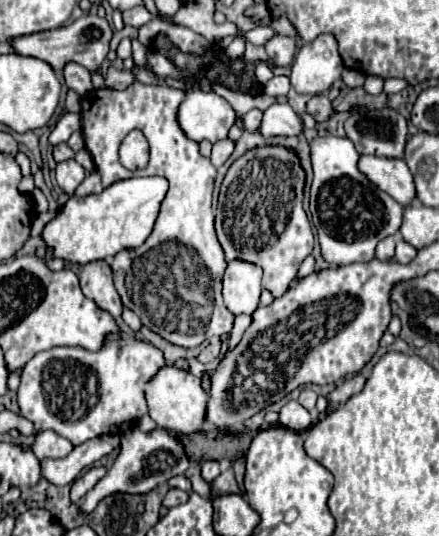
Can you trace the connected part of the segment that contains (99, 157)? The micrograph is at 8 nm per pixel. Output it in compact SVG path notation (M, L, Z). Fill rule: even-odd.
M140 81L132 83L130 87L126 87L124 91L116 91L116 89L110 89L110 87L102 87L102 89L94 89L90 93L86 93L80 101L82 105L82 135L84 135L84 145L86 149L90 151L92 159L94 159L94 165L96 165L96 173L102 177L102 185L104 187L110 187L114 181L124 181L124 179L130 179L130 177L150 177L150 175L160 175L160 177L166 177L168 181L168 193L162 201L162 209L158 213L158 219L156 219L156 225L154 225L154 233L150 233L150 237L138 247L138 249L122 249L122 253L116 253L114 259L112 259L112 271L114 271L114 285L116 285L116 291L122 299L122 303L126 307L130 307L140 319L142 319L142 325L152 329L154 333L158 333L160 337L164 337L166 341L174 343L174 345L180 345L180 347L198 347L202 341L210 339L210 337L222 337L226 333L230 333L232 325L234 325L234 315L226 309L224 301L222 301L222 275L224 275L224 269L226 269L226 259L224 259L224 253L222 253L222 247L218 245L218 237L216 237L216 231L214 231L214 209L212 209L212 189L214 189L214 179L216 179L216 167L212 165L212 161L208 157L202 157L200 151L198 151L198 143L196 141L190 141L184 133L182 133L182 127L178 125L178 105L182 103L182 97L186 97L186 91L184 89L174 89L174 87L168 87L168 85L144 85ZM130 131L142 131L144 137L148 139L150 143L150 163L146 169L142 171L130 171L126 169L120 161L118 161L118 147L122 143L122 139L130 133Z

